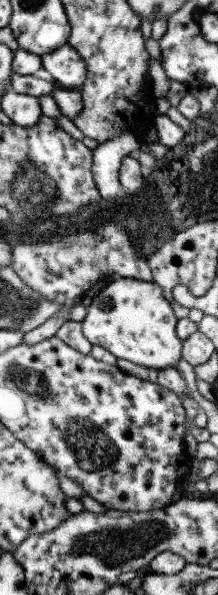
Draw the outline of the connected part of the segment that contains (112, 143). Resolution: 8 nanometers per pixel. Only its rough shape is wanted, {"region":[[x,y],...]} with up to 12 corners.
{"region":[[135,131],[92,150],[91,173],[102,199],[124,196],[118,176],[123,157],[142,143]]}

